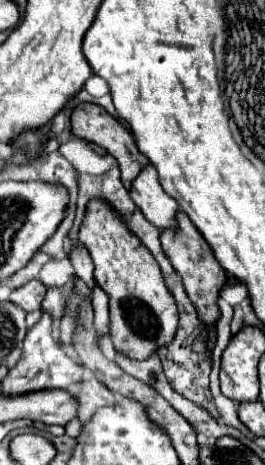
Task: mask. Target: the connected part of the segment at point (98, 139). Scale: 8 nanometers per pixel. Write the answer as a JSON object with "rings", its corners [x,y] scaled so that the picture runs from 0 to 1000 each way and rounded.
{"rings":[[[302,224],[287,228],[287,237],[272,241],[272,288],[309,297],[309,301],[332,301],[377,318],[392,318],[408,331],[423,331],[445,353],[453,353],[453,374],[460,374],[460,396],[475,396],[475,409],[491,409],[498,400],[498,387],[528,374],[528,366],[566,353],[551,335],[536,335],[536,327],[513,318],[513,305],[498,297],[498,288],[438,258],[423,254],[385,228],[362,228],[362,224]]]}

